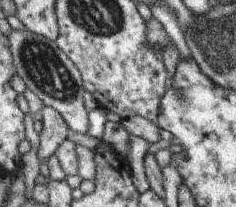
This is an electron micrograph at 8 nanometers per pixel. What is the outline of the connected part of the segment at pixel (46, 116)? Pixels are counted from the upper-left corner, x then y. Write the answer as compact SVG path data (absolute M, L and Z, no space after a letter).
M43 106L40 110L42 128L39 132L39 146L37 150L38 160L44 159L55 153L59 143L66 138L67 125L60 114L50 106Z

